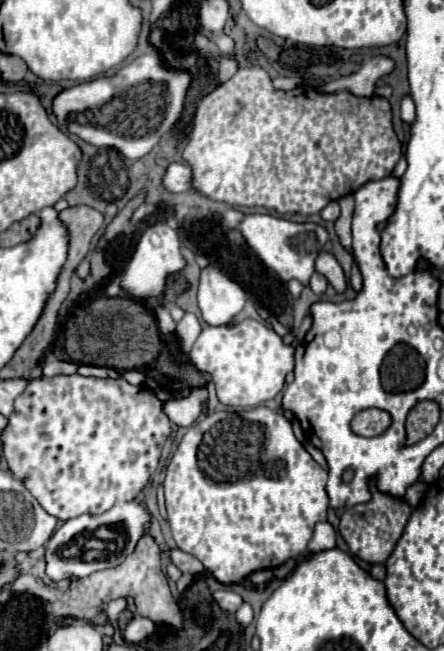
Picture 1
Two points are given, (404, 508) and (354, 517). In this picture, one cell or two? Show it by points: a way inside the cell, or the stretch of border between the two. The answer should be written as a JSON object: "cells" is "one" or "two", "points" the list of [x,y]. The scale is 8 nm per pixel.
{"cells":"one","points":[[376,506]]}

